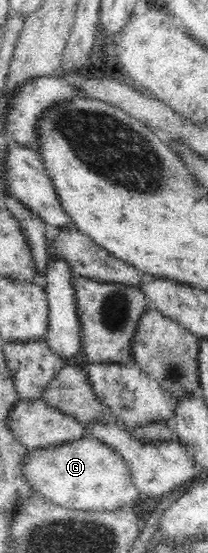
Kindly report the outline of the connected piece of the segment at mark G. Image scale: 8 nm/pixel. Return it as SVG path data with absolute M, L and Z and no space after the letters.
M87 436L49 448L30 450L23 464L23 477L39 499L86 511L130 508L139 498L133 475L125 459L101 439Z

